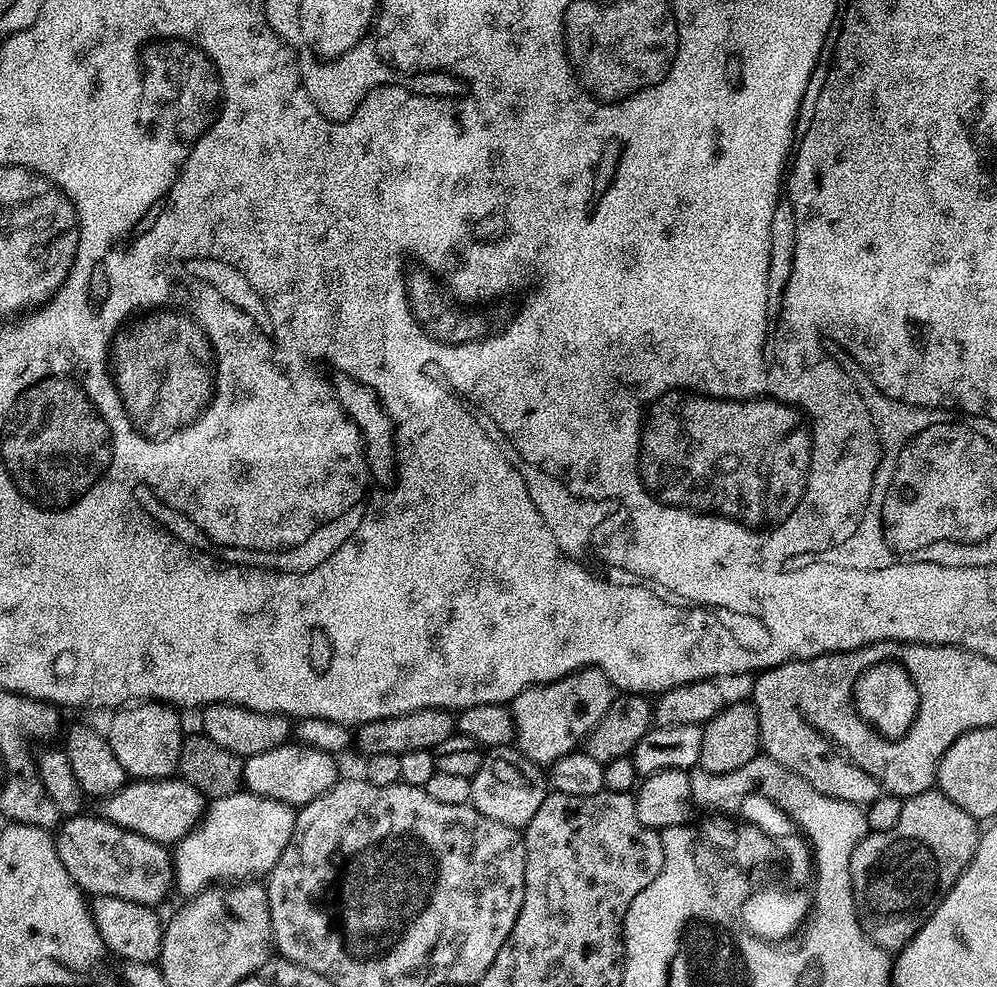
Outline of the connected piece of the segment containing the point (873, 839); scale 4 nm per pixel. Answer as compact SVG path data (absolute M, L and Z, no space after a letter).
M929 790L904 800L902 815L892 829L885 832L869 831L864 835L848 859L848 882L865 937L877 948L899 950L907 946L974 858L981 831L976 817L966 814L962 806L954 806L954 802L950 802L943 792Z

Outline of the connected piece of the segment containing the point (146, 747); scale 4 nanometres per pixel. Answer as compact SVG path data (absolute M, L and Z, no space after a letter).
M136 702L115 713L106 727L110 750L122 762L129 777L138 780L167 780L175 777L184 745L185 729L180 729L181 713L170 704Z

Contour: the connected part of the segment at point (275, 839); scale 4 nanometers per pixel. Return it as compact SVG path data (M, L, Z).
M247 790L213 799L196 828L174 846L175 891L180 891L181 897L191 898L205 888L224 886L229 882L248 882L271 872L282 850L286 850L290 834L294 834L296 813L293 805Z

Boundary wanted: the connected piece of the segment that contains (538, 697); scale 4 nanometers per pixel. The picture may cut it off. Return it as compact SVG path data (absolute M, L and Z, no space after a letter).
M579 668L577 672L551 680L549 684L534 684L532 687L522 690L522 694L518 694L510 701L516 727L515 747L519 748L520 753L533 760L535 764L551 766L583 745L590 730L594 730L594 726L598 726L598 722L602 722L606 710L610 710L613 699L612 684L600 668Z

